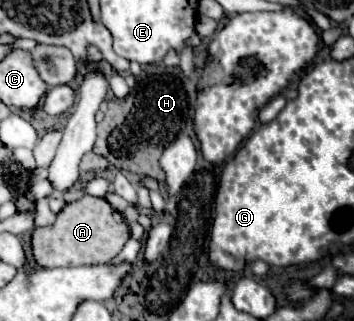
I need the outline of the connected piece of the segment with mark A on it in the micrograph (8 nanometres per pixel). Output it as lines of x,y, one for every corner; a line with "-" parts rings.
81,197
79,201
67,203
65,209
57,215
57,221
51,227
37,227
33,233
33,257
41,267
71,267
71,265
97,265
97,263
109,263
115,259
123,245
129,241
129,225
125,217
109,205
107,199
103,197

